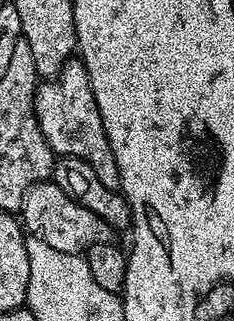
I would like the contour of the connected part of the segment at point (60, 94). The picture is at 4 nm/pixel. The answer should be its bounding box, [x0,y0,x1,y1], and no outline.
[35,59,120,189]

